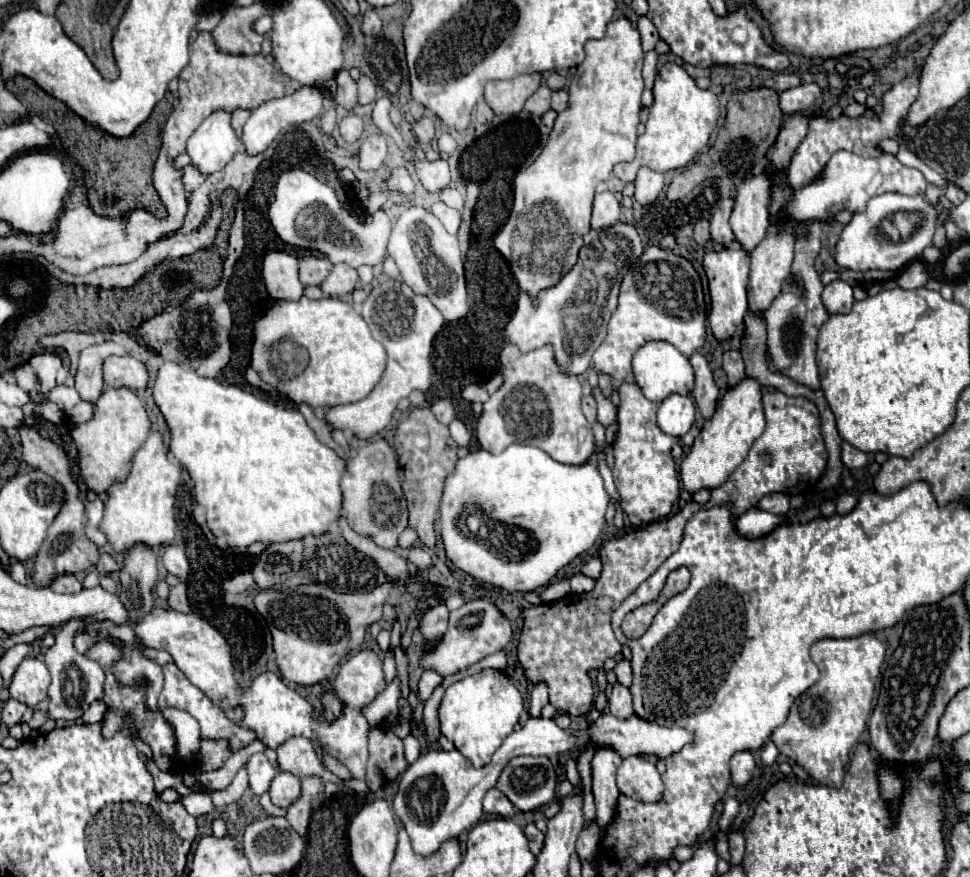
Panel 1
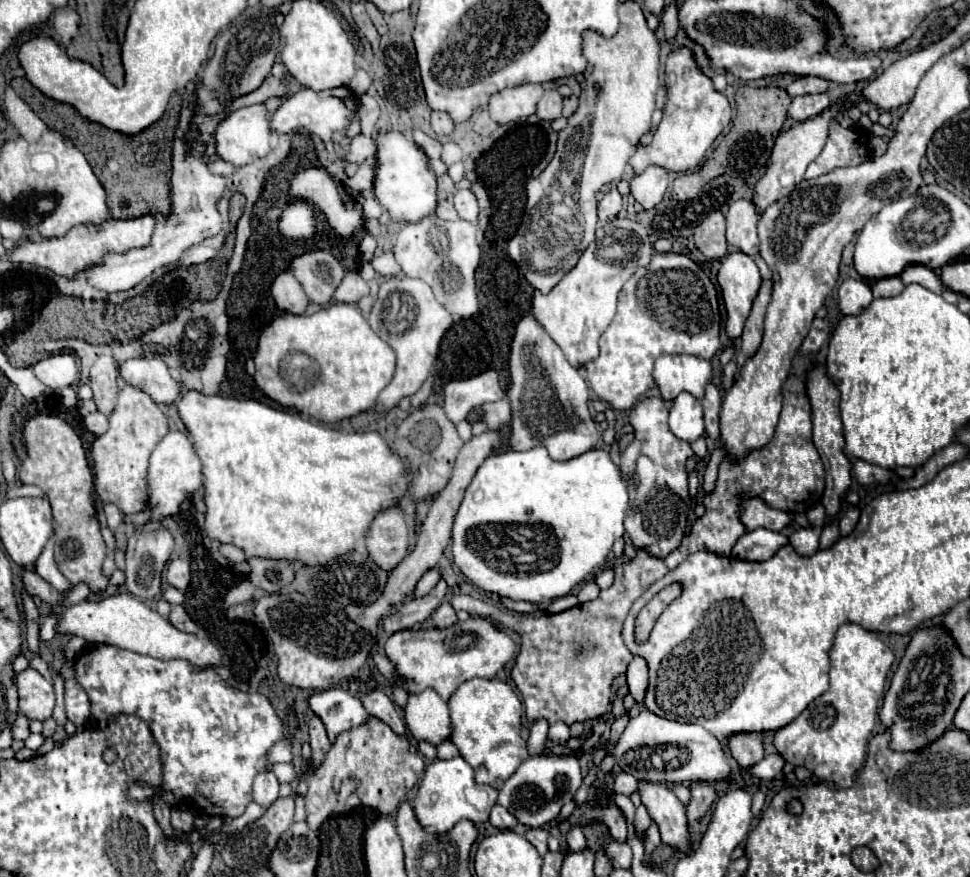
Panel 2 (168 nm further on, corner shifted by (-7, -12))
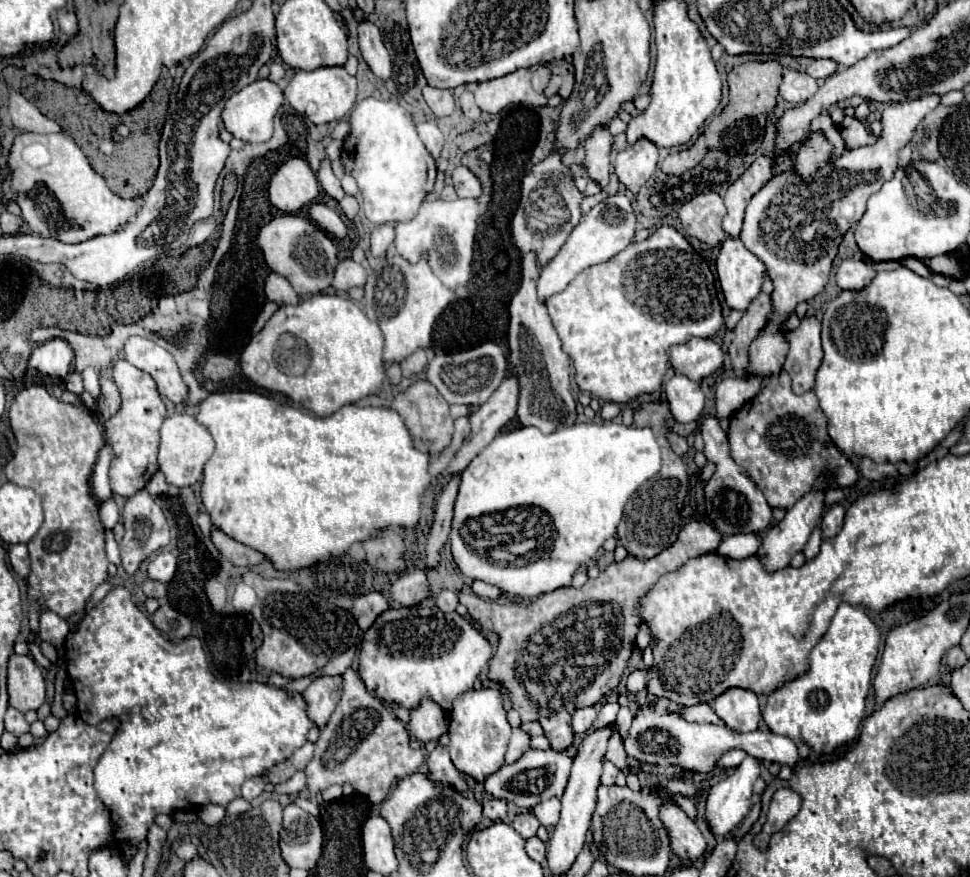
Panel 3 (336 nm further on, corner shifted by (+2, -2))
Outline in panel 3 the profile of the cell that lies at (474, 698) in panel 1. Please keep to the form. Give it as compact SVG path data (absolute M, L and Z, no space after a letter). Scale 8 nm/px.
M478 689L464 693L454 701L454 711L450 719L450 757L458 771L470 775L478 783L486 775L496 773L504 765L504 753L510 739L510 723L506 721L506 711L502 705L502 695L498 689Z

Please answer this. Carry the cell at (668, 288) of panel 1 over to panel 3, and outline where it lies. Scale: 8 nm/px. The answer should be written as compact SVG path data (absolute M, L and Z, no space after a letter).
M672 225L656 227L648 239L632 243L610 261L578 273L564 291L548 299L548 313L558 329L564 353L572 359L574 381L580 391L612 403L630 403L638 395L656 393L662 385L660 363L668 359L668 347L688 343L692 337L712 337L724 323L708 263Z

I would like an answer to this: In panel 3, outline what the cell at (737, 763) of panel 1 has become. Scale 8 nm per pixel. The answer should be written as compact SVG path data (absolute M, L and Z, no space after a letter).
M740 687L726 689L722 695L714 697L712 707L732 729L754 731L758 727L760 721L758 697L750 689L740 689Z

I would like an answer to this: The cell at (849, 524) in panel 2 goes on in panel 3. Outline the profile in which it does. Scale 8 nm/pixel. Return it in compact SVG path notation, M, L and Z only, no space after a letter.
M832 505L824 511L820 529L822 529L822 539L830 539L834 537L840 529L842 529L842 521L844 521L844 507L842 505Z

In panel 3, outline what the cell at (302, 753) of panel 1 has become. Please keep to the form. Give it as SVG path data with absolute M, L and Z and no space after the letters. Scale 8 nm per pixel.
M322 675L306 687L304 699L308 703L308 717L318 727L324 727L328 723L332 711L338 705L340 693L342 693L342 677L340 675L336 675L336 677Z

